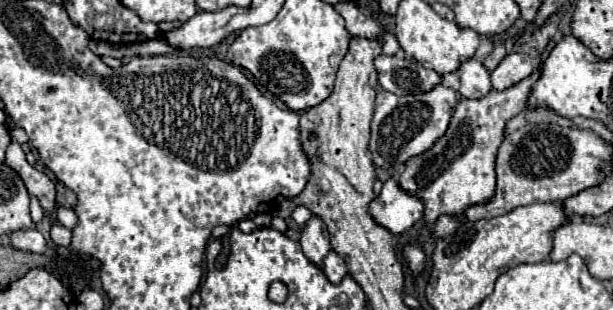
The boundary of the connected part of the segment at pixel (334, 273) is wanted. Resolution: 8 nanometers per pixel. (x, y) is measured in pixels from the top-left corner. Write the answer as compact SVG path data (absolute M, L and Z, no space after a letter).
M330 251L330 253L324 257L322 271L326 273L326 277L328 277L332 283L338 283L338 281L340 281L340 279L346 275L348 267L346 267L344 259L342 259L342 257L340 257L336 251Z

